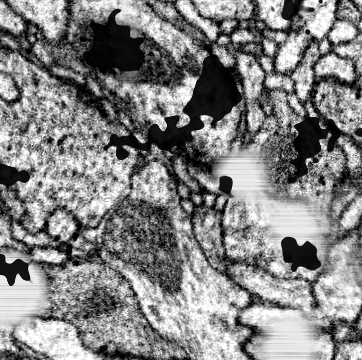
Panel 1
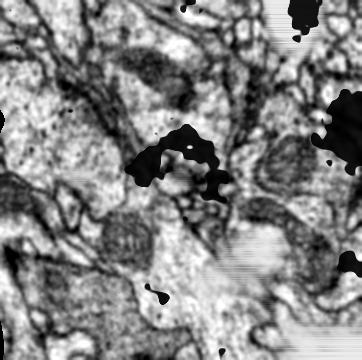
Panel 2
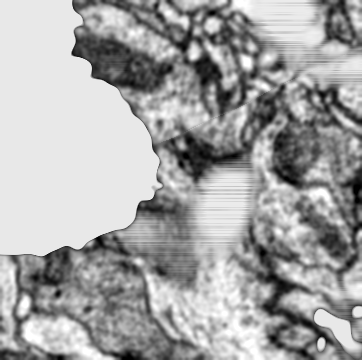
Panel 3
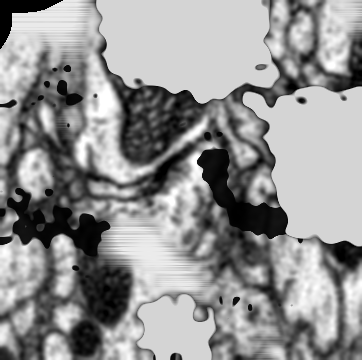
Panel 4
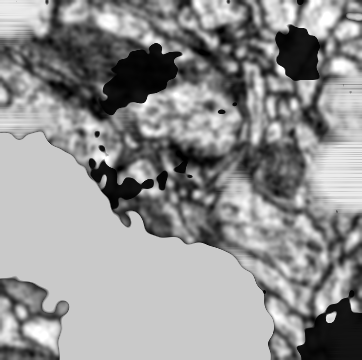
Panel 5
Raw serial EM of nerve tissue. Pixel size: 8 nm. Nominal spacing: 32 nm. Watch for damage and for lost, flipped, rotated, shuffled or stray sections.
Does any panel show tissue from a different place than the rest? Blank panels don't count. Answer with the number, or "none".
4

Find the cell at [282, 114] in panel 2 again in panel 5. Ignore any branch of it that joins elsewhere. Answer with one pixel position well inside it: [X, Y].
[302, 172]

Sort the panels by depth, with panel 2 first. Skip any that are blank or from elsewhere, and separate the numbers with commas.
2, 3, 1, 5

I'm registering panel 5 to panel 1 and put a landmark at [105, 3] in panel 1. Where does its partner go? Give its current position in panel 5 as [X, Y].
[104, 20]

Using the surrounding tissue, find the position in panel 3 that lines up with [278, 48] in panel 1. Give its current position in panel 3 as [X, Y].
[257, 46]

